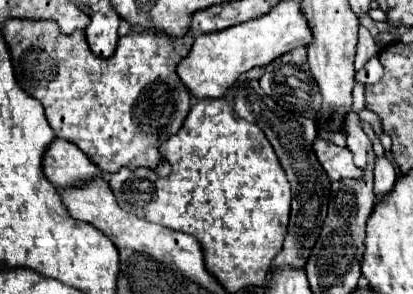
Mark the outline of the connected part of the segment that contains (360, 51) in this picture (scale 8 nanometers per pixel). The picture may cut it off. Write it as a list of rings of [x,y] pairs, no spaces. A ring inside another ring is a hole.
[[[359,30],[359,42],[357,42],[357,56],[355,56],[355,70],[361,70],[365,62],[379,54],[379,48],[371,36],[369,30]]]

